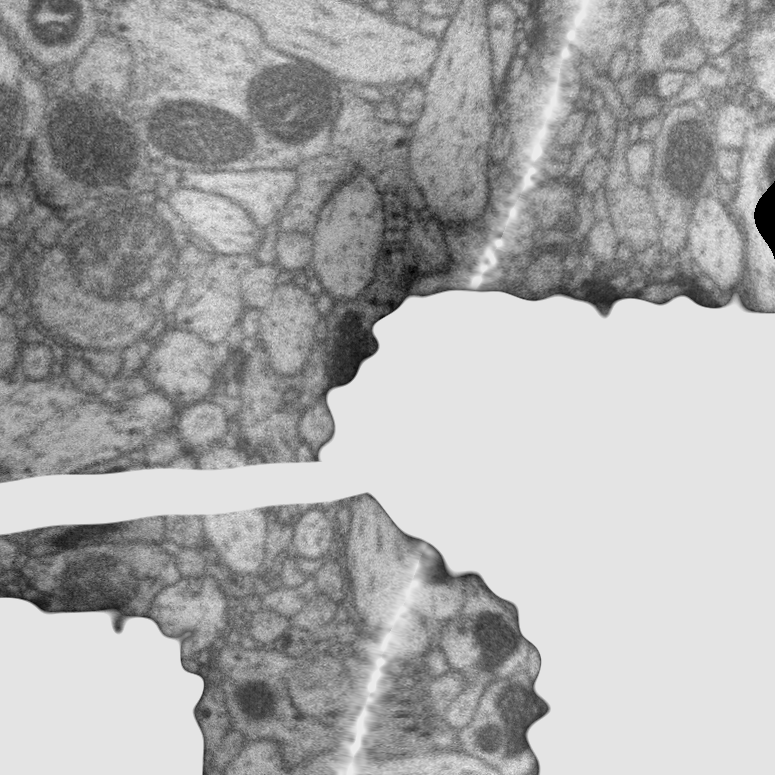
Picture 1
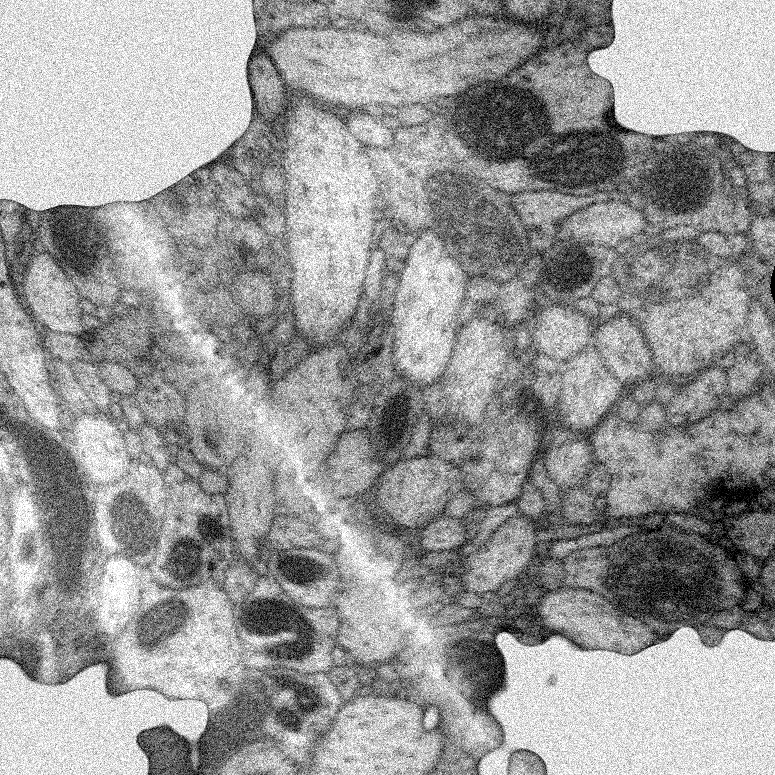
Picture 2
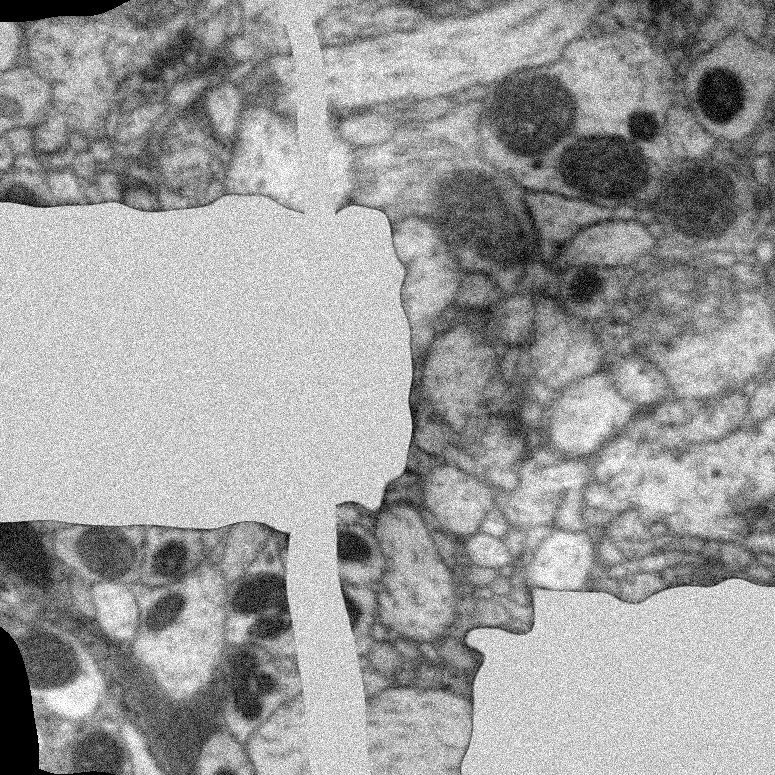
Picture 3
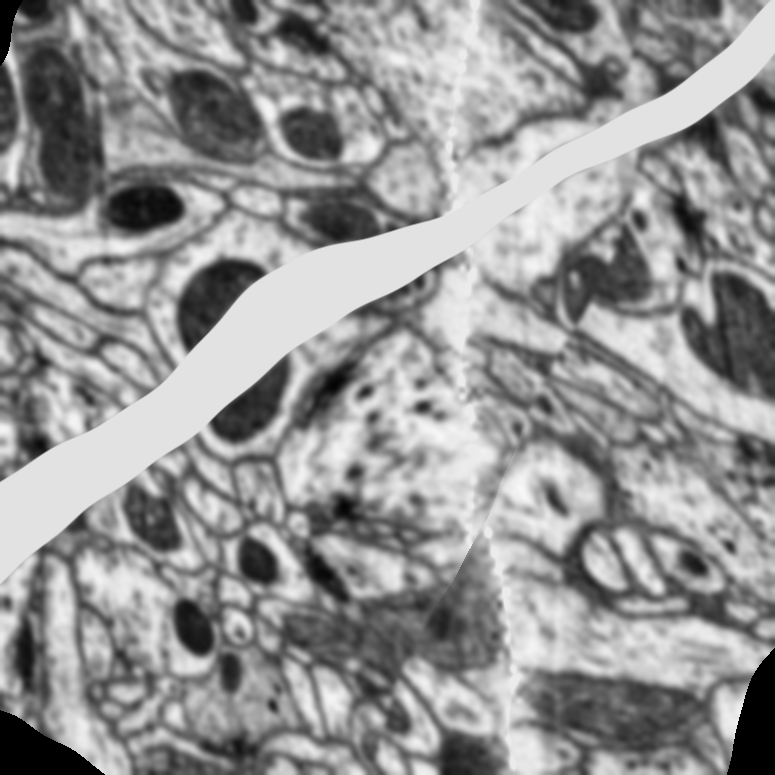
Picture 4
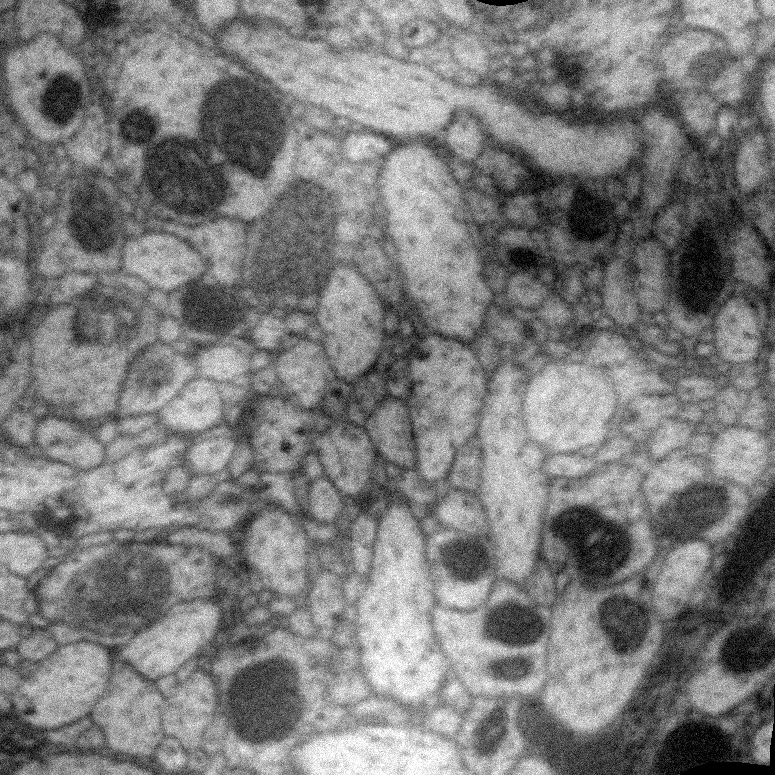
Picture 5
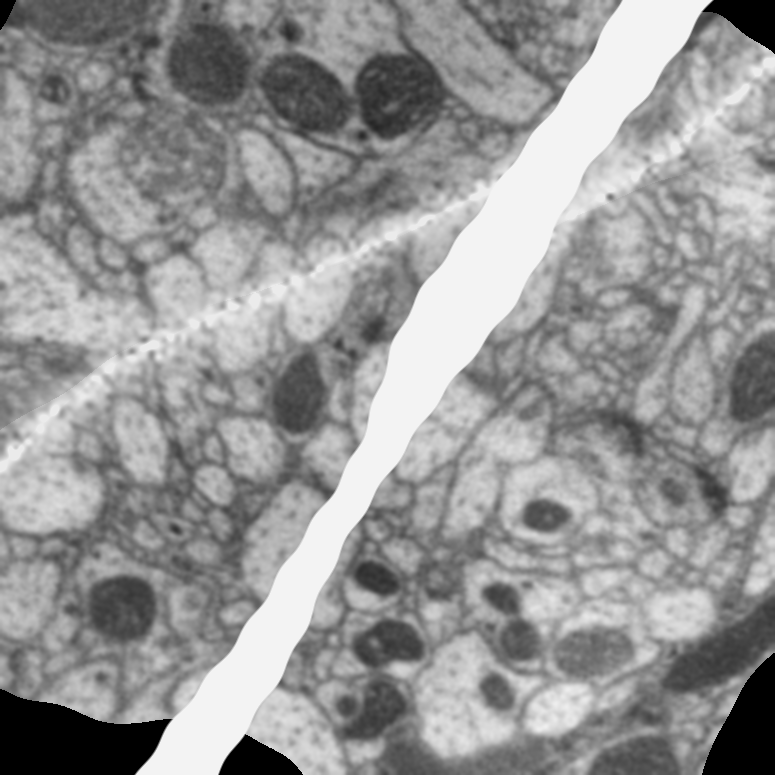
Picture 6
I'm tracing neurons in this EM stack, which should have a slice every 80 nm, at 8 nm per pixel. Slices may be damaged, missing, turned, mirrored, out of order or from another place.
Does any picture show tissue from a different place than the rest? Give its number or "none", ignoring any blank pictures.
4

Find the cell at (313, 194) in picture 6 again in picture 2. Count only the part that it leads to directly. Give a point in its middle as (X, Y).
(542, 211)

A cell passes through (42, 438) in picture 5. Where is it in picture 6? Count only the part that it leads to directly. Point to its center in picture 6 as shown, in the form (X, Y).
(79, 244)

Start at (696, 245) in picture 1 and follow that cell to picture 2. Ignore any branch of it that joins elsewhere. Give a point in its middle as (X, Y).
(51, 294)

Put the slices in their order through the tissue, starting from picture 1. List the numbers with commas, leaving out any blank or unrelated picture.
1, 6, 3, 2, 5

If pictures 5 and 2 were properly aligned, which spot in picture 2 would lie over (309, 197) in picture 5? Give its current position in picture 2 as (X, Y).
(444, 181)

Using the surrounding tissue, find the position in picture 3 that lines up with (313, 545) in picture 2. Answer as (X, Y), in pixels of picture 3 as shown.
(359, 522)

